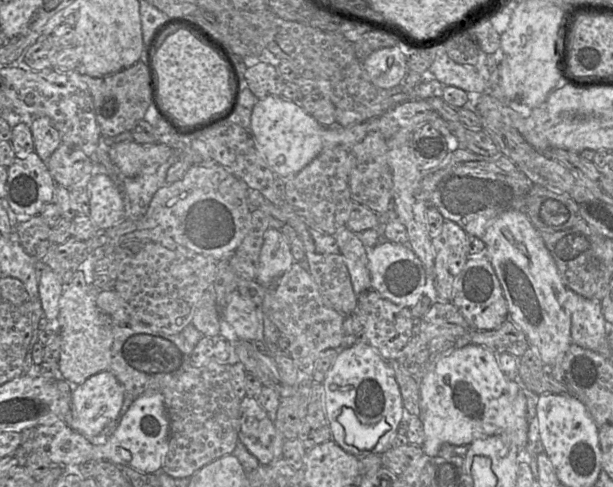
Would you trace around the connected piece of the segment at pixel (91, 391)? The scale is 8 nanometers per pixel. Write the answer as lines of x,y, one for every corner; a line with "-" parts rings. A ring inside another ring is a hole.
109,371
74,386
71,428
90,440
113,422
123,404
123,387

